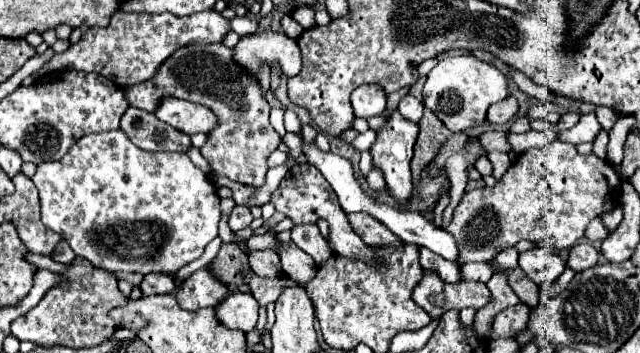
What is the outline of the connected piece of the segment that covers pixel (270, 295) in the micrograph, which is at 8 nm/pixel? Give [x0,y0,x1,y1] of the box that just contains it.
[249,276,291,306]

